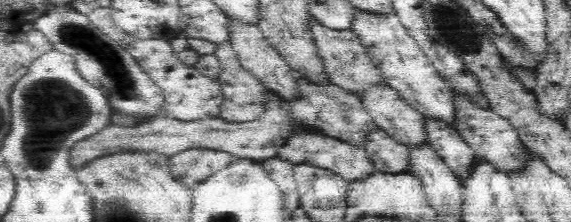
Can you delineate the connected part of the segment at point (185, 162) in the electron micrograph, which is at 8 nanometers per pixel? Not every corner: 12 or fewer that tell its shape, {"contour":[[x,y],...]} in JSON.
{"contour":[[218,150],[171,156],[172,178],[193,190],[237,159]]}

